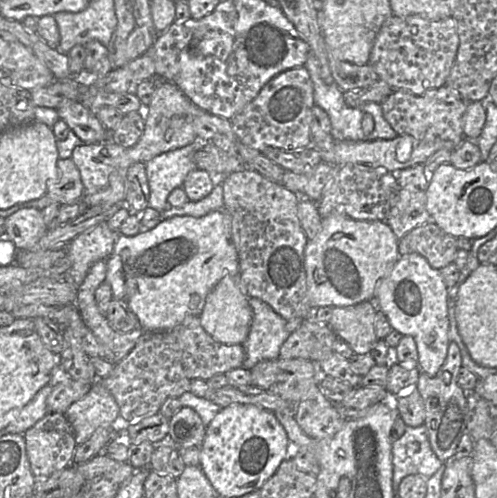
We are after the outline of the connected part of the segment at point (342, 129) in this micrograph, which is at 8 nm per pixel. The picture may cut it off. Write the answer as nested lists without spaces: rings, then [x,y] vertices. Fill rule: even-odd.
[[[311,49],[304,67],[307,69],[314,86],[314,103],[322,108],[329,116],[331,122],[331,134],[334,140],[391,140],[398,135],[383,117],[382,107],[380,103],[367,102],[357,108],[347,106],[343,98],[344,93],[338,87],[338,85],[335,82],[333,84],[326,84],[322,79],[318,59],[314,54],[312,54]],[[366,114],[371,115],[374,121],[374,128],[368,134],[364,133],[361,127],[361,120]]]

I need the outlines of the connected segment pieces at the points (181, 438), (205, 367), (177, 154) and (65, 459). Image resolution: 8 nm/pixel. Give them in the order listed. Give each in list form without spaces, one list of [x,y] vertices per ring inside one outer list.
[[[181,407],[170,419],[168,435],[177,448],[201,447],[206,432],[199,414]]]
[[[188,316],[182,323],[170,329],[180,347],[182,365],[188,379],[207,381],[216,374],[225,374],[235,368],[241,368],[245,360],[245,351],[239,344],[222,344],[214,340],[201,326],[198,316]]]
[[[204,142],[193,143],[162,153],[145,163],[149,186],[148,206],[162,213],[170,205],[168,196],[175,188],[182,187],[187,175],[197,169],[194,153],[202,150]]]
[[[48,413],[23,435],[35,481],[74,464],[77,444],[64,414]]]

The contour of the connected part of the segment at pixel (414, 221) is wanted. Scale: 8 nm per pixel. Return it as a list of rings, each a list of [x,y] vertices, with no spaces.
[[[411,188],[399,189],[385,220],[398,239],[429,221],[425,191]]]

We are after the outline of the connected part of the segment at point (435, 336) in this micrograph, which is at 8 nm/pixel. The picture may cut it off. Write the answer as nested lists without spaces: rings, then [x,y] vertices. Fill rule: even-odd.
[[[412,253],[399,256],[390,271],[380,280],[373,300],[394,330],[402,336],[414,338],[418,351],[418,367],[430,377],[436,376],[448,354],[448,292],[440,271],[431,267],[421,255]]]

